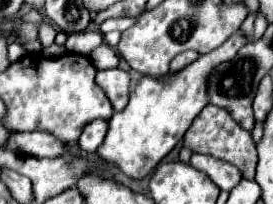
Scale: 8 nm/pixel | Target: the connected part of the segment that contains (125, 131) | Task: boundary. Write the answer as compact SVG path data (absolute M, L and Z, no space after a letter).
M237 31L221 47L213 49L209 55L199 55L199 59L193 61L183 71L169 73L163 79L143 75L131 93L129 105L109 119L109 131L103 145L97 149L97 155L117 165L131 179L143 179L183 139L195 115L201 113L201 109L209 103L207 95L209 71L213 71L217 63L233 59L233 55L237 55L237 51L245 43L247 37L241 31Z

